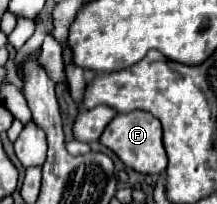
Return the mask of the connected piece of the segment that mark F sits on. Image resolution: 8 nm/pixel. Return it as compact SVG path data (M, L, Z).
M132 110L126 114L116 114L112 118L112 122L106 126L106 130L102 132L100 144L104 144L106 148L110 148L128 168L142 172L142 174L160 174L166 164L166 150L162 146L162 126L160 120L156 116L152 116L150 112L144 110Z

